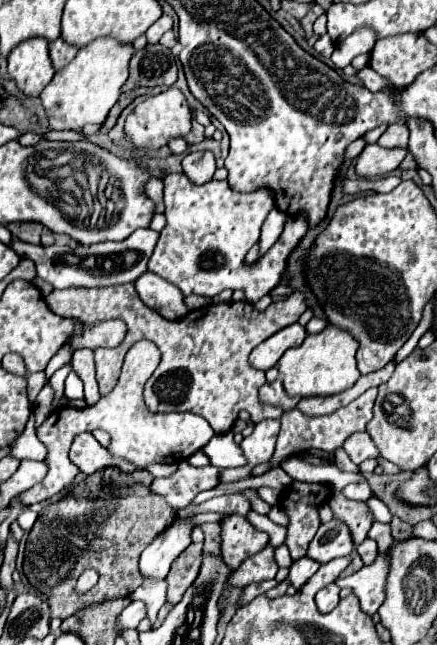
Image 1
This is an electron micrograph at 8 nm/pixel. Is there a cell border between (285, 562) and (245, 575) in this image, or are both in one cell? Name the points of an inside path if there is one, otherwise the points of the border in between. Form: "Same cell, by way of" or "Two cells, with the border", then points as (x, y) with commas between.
Two cells, with the border (276, 547), (274, 551), (274, 557), (278, 567), (280, 568)

